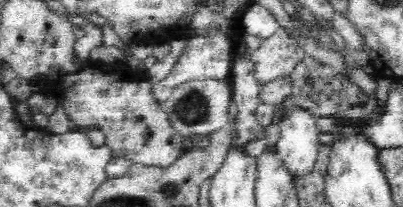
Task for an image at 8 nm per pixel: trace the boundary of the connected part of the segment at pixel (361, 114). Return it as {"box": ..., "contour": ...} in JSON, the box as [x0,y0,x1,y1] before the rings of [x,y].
{"box":[290,56,386,121],"contour":[[[307,56],[296,66],[296,70],[293,70],[290,81],[290,102],[309,110],[315,117],[346,114],[372,121],[382,118],[386,110],[386,104],[380,104],[376,95],[365,94],[354,82],[346,79],[344,74]]]}

